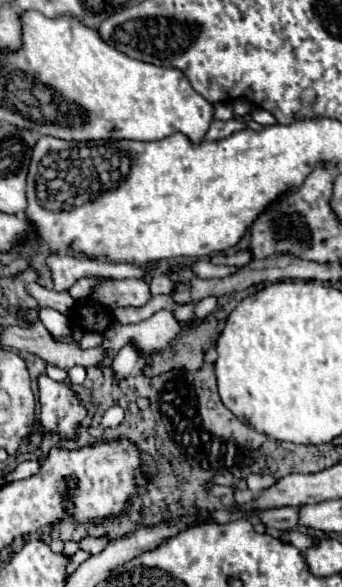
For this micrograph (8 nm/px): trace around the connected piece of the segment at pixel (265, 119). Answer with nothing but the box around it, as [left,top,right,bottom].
[251,107,276,126]

